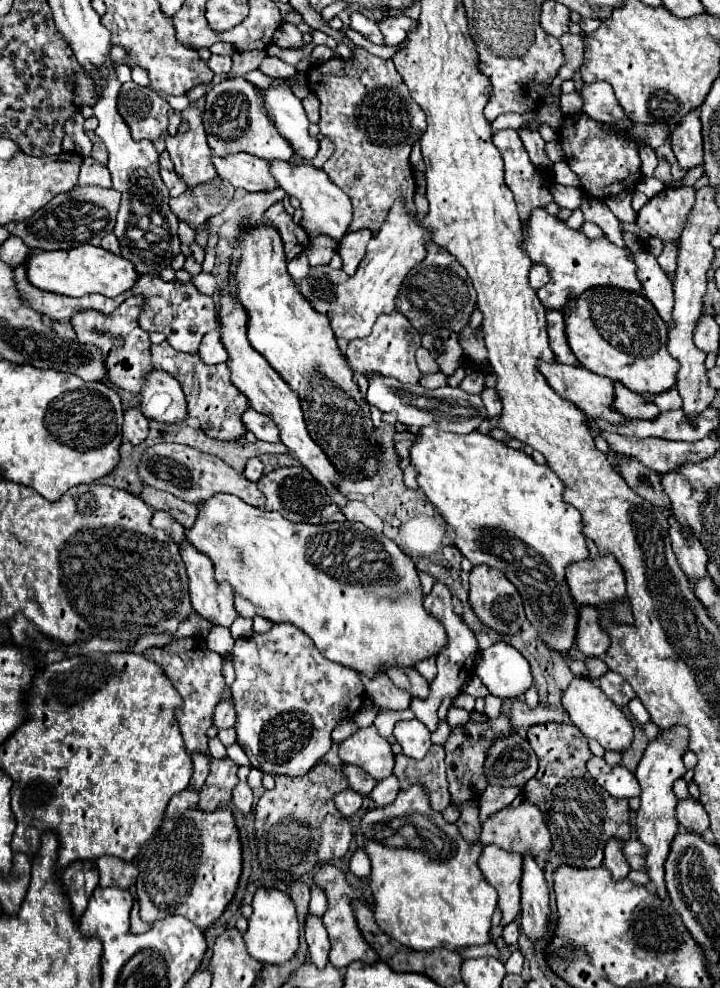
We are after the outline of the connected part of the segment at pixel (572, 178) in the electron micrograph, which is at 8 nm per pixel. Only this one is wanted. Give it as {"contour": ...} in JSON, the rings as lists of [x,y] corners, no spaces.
{"contour":[[[559,161],[553,165],[553,173],[555,173],[555,181],[561,185],[571,185],[581,189],[581,181],[577,181],[577,175],[569,169],[567,161]]]}

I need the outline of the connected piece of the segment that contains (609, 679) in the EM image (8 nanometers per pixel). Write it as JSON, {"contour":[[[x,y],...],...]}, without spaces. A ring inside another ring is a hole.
{"contour":[[[607,671],[601,679],[599,679],[599,687],[601,691],[619,707],[625,707],[631,699],[635,699],[635,691],[629,687],[629,683],[625,683],[621,679],[621,675],[613,673],[613,671]]]}

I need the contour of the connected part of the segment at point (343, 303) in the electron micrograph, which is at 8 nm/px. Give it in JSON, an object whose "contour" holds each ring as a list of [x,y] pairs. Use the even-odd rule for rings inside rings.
{"contour":[[[397,201],[379,233],[371,237],[367,253],[353,277],[341,269],[337,271],[329,265],[319,265],[309,269],[309,275],[297,283],[297,289],[317,313],[329,317],[337,339],[363,339],[371,333],[371,327],[379,315],[395,311],[395,297],[401,281],[417,263],[425,259],[425,243],[429,241],[431,237],[421,227],[421,217],[407,215],[405,205]]]}

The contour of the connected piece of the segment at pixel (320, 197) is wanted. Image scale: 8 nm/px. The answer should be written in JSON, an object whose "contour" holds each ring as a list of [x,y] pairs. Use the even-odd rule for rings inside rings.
{"contour":[[[273,161],[271,163],[273,175],[279,183],[279,187],[289,195],[295,197],[301,205],[303,219],[301,227],[307,231],[307,235],[327,235],[333,241],[341,241],[341,237],[347,233],[349,221],[351,221],[351,201],[349,197],[329,181],[329,177],[311,165],[299,165],[291,167],[287,161]]]}

